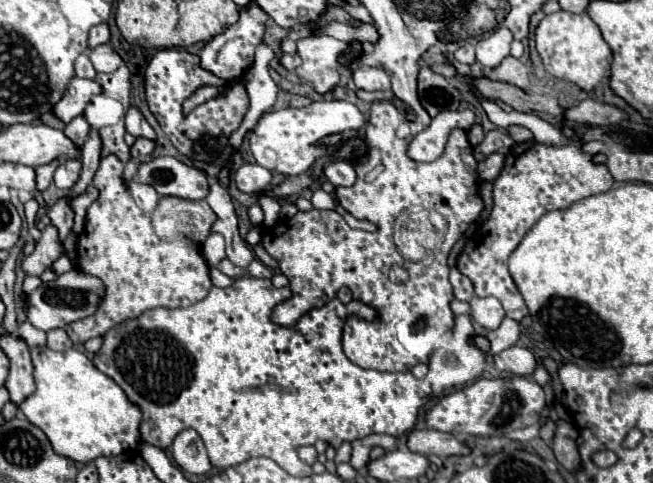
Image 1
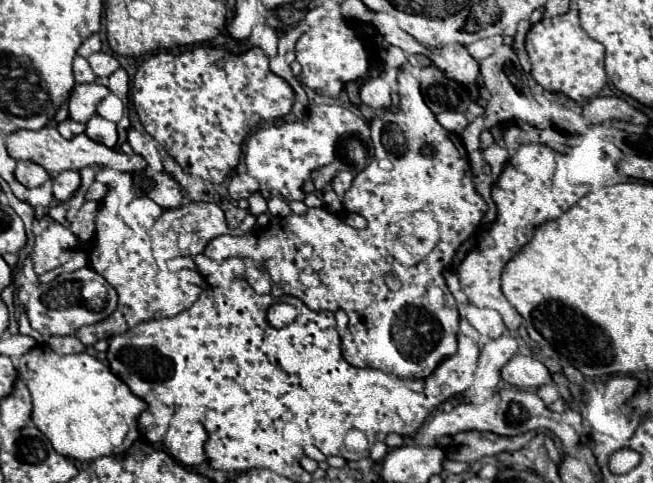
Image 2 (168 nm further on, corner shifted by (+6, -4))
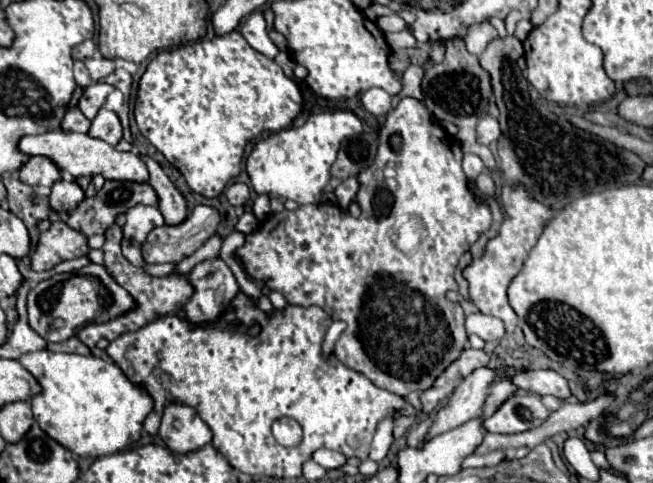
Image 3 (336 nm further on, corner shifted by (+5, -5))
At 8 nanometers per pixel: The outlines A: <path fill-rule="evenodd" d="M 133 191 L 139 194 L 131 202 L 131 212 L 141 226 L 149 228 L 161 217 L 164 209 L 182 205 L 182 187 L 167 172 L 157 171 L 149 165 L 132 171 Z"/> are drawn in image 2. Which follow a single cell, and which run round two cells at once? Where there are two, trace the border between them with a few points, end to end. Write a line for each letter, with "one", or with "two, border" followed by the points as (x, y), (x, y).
A: two, border (139, 196), (146, 195), (160, 207), (164, 208)

